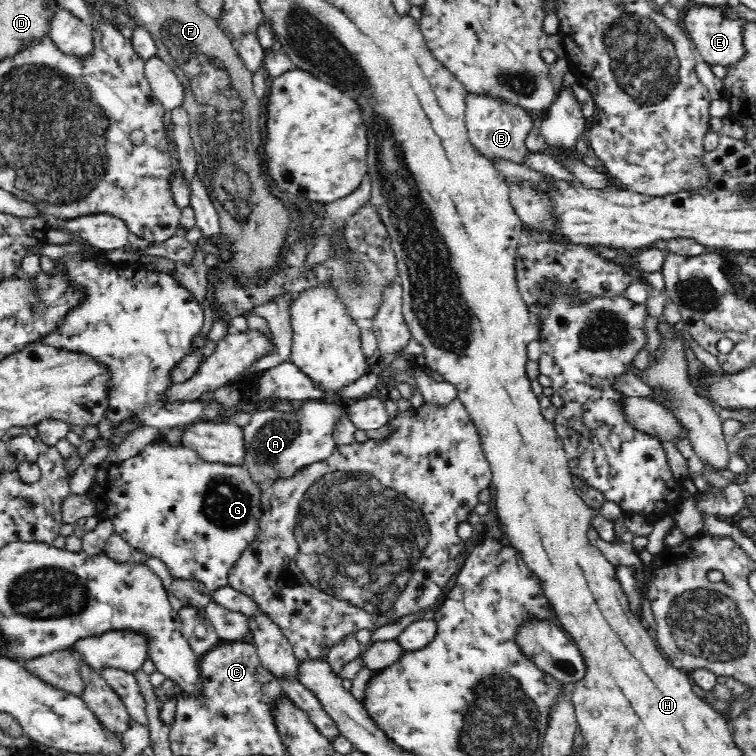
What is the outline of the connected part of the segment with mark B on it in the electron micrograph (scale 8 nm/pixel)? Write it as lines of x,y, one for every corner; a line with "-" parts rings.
470,93
467,98
465,126
471,143
484,155
491,159
506,159
529,166
532,152
526,147
526,139
530,140
533,122
529,112
490,97
481,97

